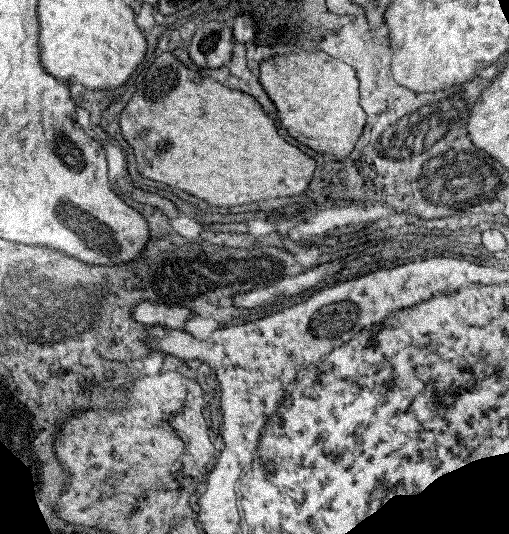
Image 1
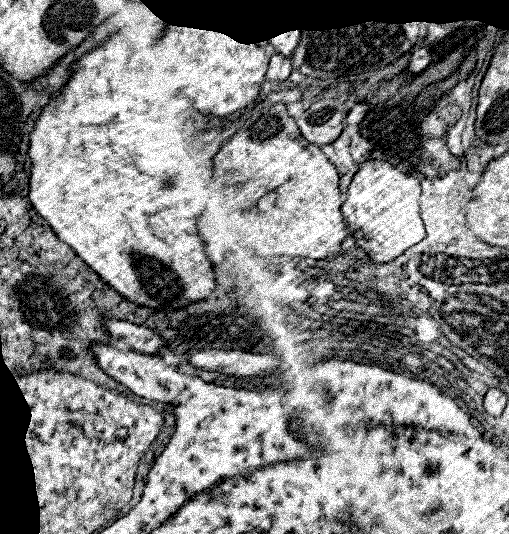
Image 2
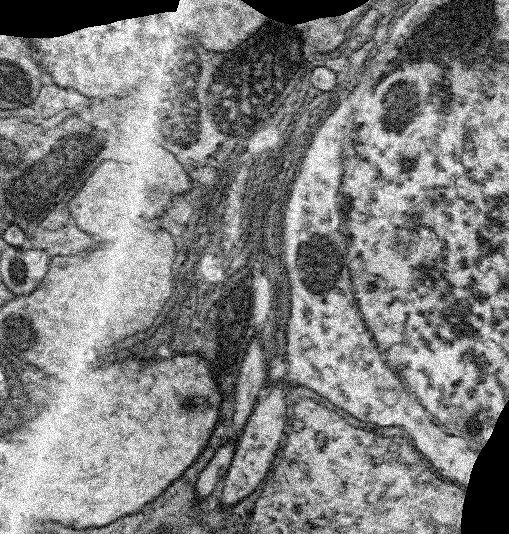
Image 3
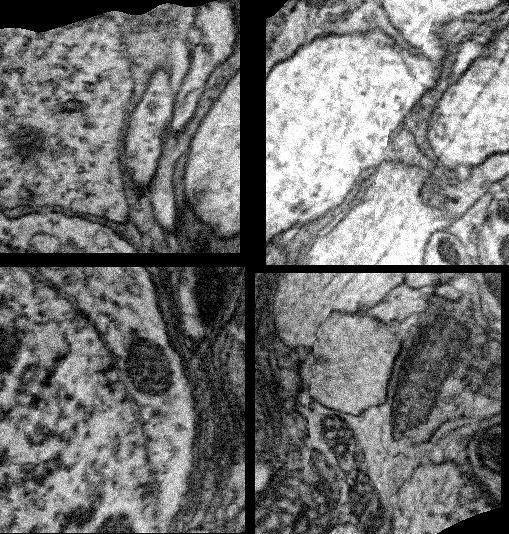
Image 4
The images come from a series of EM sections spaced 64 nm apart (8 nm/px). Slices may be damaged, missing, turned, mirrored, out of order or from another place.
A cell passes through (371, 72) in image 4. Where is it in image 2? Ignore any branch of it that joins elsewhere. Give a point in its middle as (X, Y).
(113, 186)

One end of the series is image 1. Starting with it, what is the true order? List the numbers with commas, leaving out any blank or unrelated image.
1, 2, 3, 4

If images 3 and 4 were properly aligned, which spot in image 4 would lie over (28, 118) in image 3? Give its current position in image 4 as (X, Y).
(470, 417)

